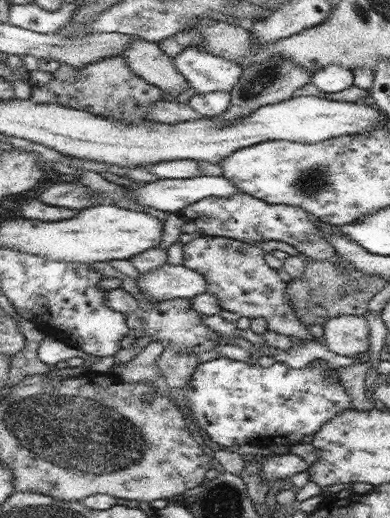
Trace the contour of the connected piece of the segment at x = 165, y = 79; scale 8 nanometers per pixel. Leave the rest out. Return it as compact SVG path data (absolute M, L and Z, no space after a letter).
M133 39L121 57L127 59L131 73L135 73L145 83L167 91L171 95L181 95L189 89L185 79L177 73L173 57L167 57L157 43L145 39Z

